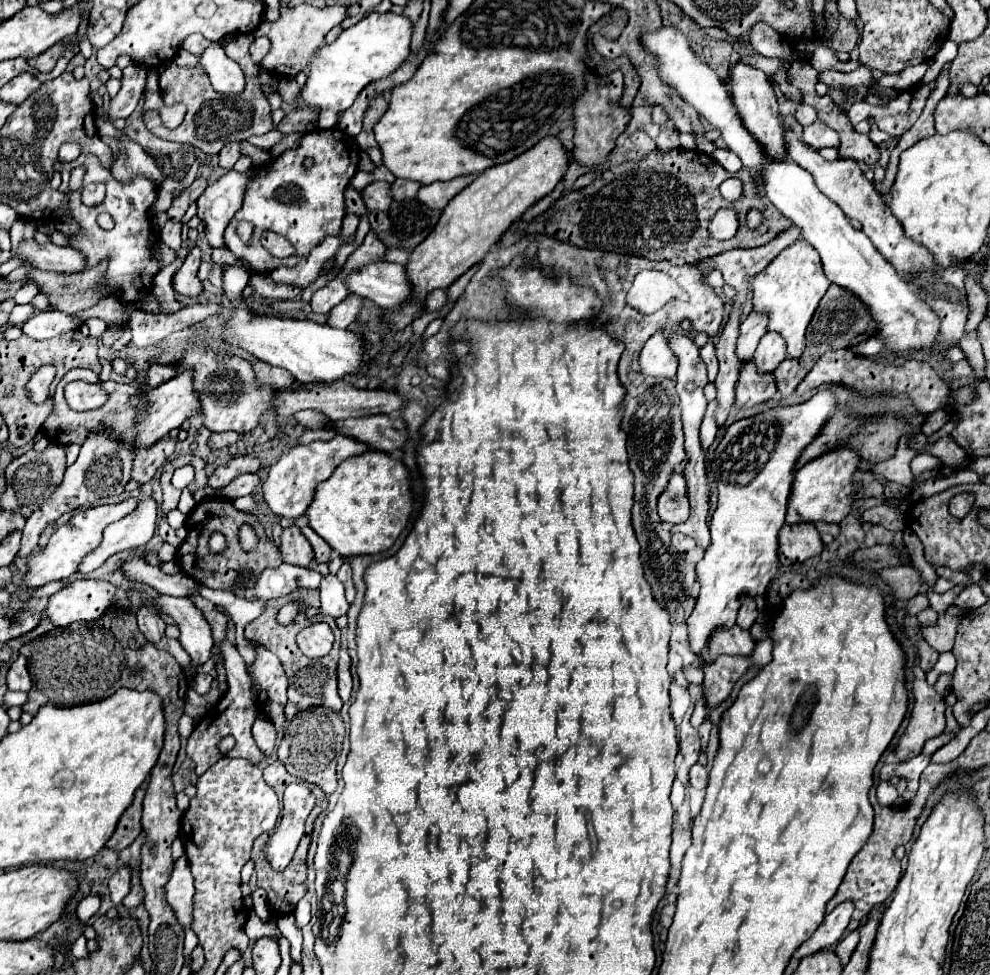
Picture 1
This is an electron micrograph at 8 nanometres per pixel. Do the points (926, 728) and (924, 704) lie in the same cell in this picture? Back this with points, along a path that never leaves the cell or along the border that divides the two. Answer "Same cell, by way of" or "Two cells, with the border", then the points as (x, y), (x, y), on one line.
Same cell, by way of (923, 716)

